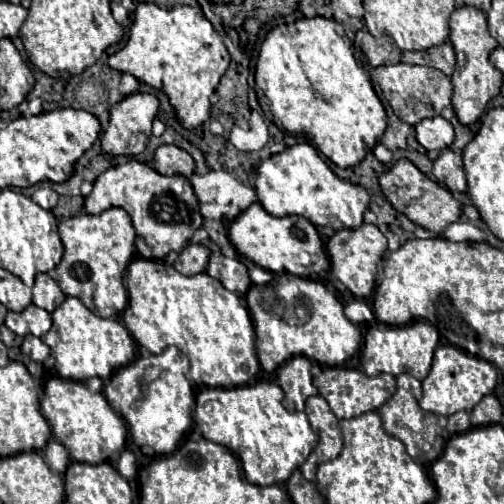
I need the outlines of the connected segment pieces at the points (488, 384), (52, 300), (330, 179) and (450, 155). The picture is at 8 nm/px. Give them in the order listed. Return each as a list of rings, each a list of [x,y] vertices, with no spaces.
[[[451,344],[439,346],[433,356],[433,366],[429,376],[422,381],[423,396],[419,400],[419,406],[427,412],[441,414],[441,416],[451,416],[459,410],[471,412],[475,404],[483,396],[487,396],[497,384],[497,370],[491,362],[471,356],[461,348],[455,348]]]
[[[39,274],[35,278],[35,284],[33,284],[33,304],[35,306],[47,312],[53,312],[63,300],[65,300],[65,294],[61,292],[55,280],[51,280],[47,274]]]
[[[295,144],[279,154],[263,160],[257,168],[255,192],[259,204],[271,216],[303,216],[315,226],[331,226],[335,230],[359,228],[363,212],[369,204],[365,188],[339,180],[311,144]]]
[[[451,148],[443,150],[439,158],[433,162],[433,176],[441,186],[445,186],[451,192],[465,192],[467,180],[463,170],[463,160],[459,152],[453,152]]]

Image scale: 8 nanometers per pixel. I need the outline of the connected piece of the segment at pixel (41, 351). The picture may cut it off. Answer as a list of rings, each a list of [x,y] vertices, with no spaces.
[[[31,334],[25,336],[25,340],[23,340],[23,344],[21,344],[21,350],[23,350],[23,354],[27,354],[29,358],[33,358],[35,362],[43,362],[43,360],[49,356],[49,346],[43,344],[41,338],[31,336]]]

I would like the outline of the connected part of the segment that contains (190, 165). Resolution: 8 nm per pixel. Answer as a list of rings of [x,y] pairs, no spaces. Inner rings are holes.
[[[163,144],[155,150],[155,156],[153,156],[153,168],[163,174],[163,176],[173,176],[173,174],[183,174],[183,176],[191,176],[193,170],[195,170],[195,162],[193,158],[177,148],[177,146],[169,146],[169,144]]]

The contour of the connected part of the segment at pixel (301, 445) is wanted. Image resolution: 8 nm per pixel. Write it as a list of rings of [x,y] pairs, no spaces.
[[[273,382],[231,390],[204,387],[196,396],[195,406],[194,422],[203,436],[229,448],[239,458],[245,478],[251,484],[271,486],[285,482],[317,446],[317,434],[307,414],[287,412],[283,406],[283,390]]]

